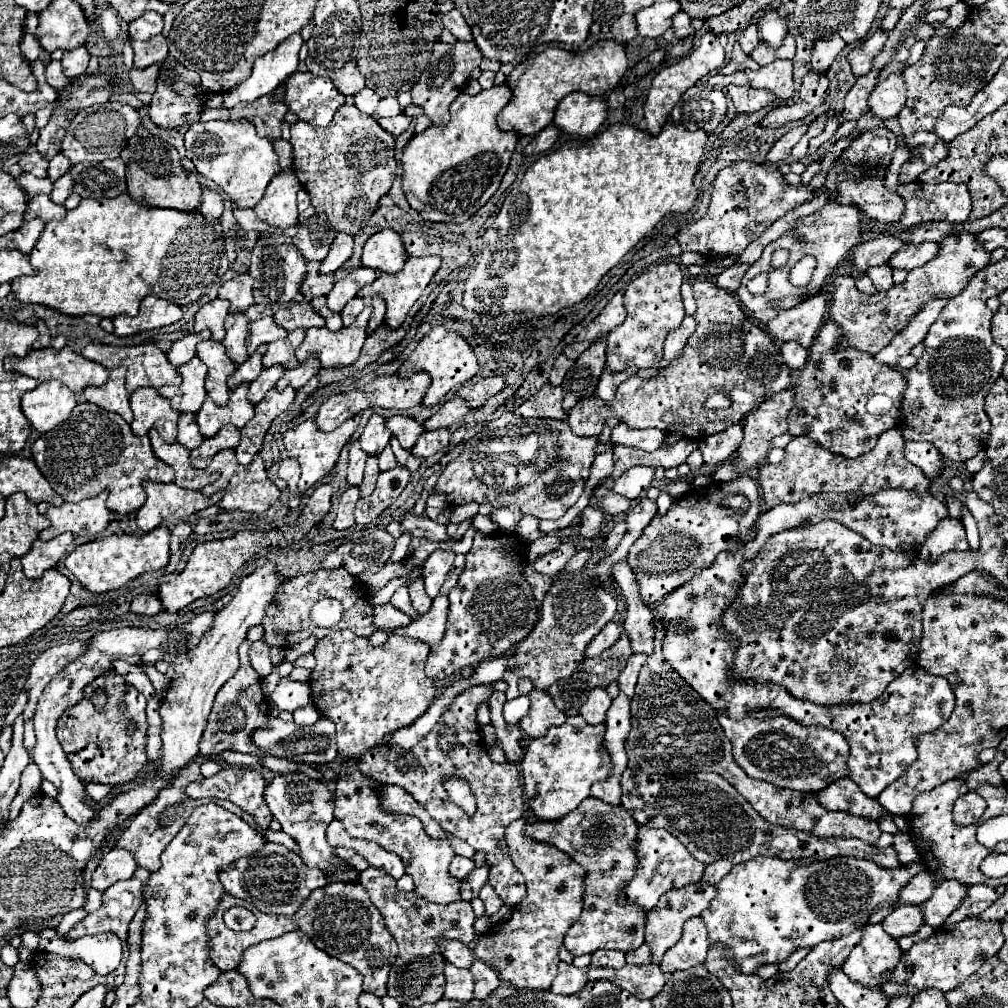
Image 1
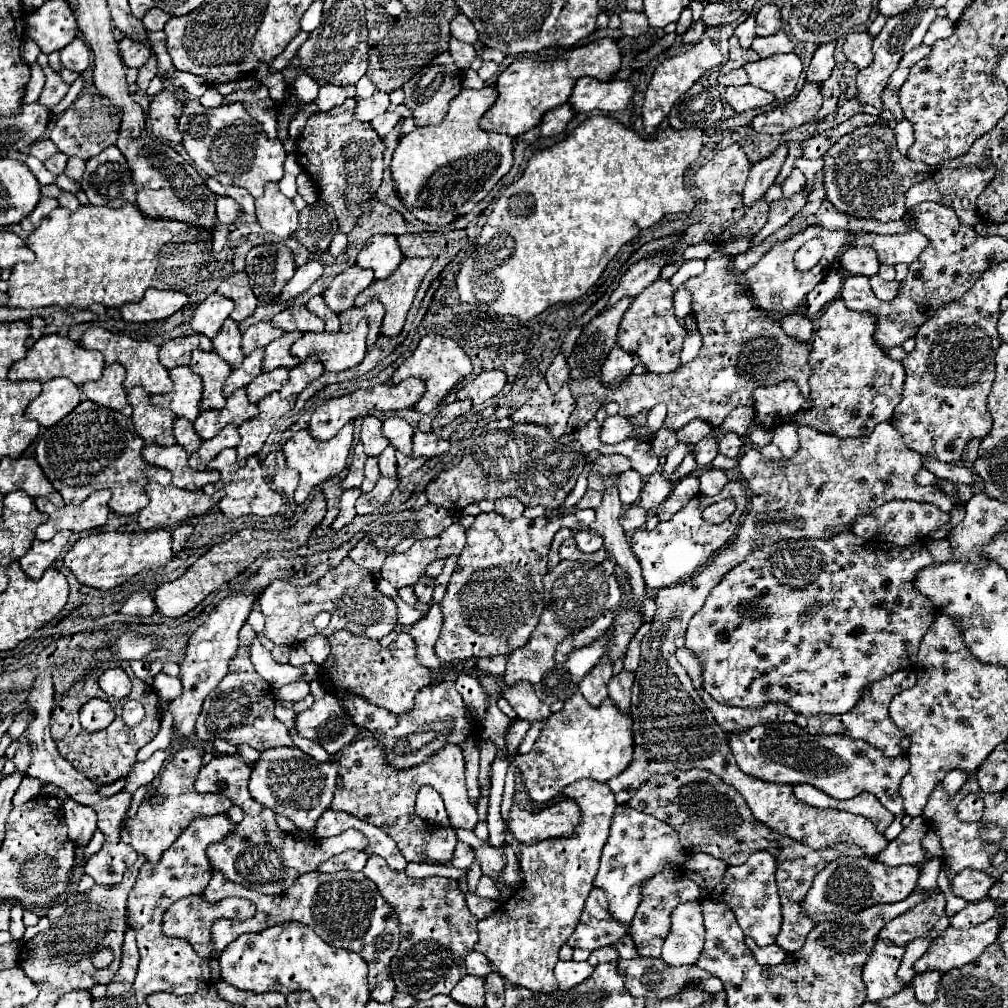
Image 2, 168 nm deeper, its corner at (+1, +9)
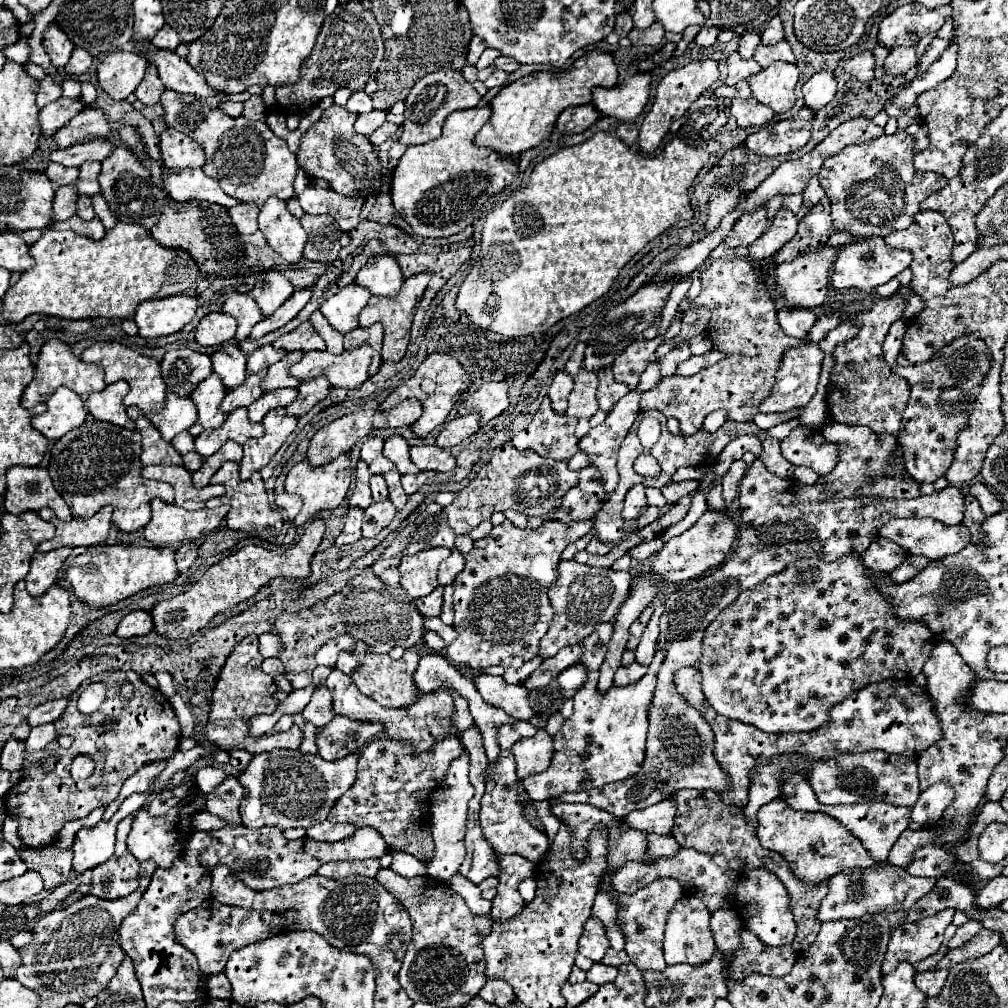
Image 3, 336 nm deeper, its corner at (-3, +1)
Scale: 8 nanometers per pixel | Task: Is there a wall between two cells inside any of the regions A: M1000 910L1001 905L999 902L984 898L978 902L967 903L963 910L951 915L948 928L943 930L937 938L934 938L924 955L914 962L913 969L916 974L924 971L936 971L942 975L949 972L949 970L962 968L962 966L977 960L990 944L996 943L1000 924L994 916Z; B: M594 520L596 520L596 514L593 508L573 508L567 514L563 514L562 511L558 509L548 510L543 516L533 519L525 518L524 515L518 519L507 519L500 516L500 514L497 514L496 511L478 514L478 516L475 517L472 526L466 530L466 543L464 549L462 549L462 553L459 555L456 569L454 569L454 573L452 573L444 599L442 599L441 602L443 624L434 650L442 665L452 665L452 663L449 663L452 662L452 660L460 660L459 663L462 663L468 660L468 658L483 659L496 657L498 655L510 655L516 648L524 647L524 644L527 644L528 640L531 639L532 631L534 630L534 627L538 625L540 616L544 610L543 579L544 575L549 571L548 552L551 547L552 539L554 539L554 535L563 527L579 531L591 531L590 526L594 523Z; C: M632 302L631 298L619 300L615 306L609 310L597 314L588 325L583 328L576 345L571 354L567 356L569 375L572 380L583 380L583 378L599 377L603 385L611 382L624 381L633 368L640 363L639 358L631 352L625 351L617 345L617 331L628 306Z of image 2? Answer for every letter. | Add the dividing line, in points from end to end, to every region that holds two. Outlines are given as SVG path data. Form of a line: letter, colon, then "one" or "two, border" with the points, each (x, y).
A: two, border (993, 918), (985, 919), (966, 929), (950, 925)
B: one
C: two, border (616, 345), (605, 357), (599, 376)

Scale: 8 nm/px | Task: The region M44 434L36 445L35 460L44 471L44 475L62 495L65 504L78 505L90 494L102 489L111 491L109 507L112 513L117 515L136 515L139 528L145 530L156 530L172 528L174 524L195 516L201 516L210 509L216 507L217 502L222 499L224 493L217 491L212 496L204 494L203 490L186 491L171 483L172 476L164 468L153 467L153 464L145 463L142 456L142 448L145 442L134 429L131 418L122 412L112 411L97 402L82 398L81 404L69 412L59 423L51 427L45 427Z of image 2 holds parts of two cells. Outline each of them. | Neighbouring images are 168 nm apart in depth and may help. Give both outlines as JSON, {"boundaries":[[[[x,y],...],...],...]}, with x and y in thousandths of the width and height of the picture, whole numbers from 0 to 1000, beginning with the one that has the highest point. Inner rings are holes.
{"boundaries":[[[[81,395],[80,401],[59,420],[45,424],[36,441],[35,456],[44,471],[62,491],[64,500],[77,501],[89,490],[101,485],[110,487],[108,503],[116,511],[136,511],[146,502],[146,478],[161,482],[170,479],[171,472],[163,464],[144,459],[141,444],[144,438],[133,426],[130,415],[111,408],[96,399]]],[[[152,477],[146,478],[144,485],[147,500],[135,511],[138,524],[142,527],[171,524],[173,520],[199,512],[214,503],[222,491],[220,486],[205,492],[201,486],[185,487],[172,479],[161,482]]]]}

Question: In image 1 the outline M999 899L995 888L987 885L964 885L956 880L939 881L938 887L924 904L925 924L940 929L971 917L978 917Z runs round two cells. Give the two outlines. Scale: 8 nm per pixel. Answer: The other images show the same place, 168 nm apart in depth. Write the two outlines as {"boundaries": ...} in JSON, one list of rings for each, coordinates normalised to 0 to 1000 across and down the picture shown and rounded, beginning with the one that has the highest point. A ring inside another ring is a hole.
{"boundaries":[[[[934,872],[922,894],[913,897],[917,903],[918,917],[929,922],[935,921],[939,910],[953,898],[960,886],[961,879],[948,873]]],[[[960,878],[961,886],[958,892],[951,898],[941,910],[939,910],[937,919],[949,917],[963,910],[970,910],[981,901],[983,897],[991,892],[991,887],[987,885],[987,881],[979,878]]]]}

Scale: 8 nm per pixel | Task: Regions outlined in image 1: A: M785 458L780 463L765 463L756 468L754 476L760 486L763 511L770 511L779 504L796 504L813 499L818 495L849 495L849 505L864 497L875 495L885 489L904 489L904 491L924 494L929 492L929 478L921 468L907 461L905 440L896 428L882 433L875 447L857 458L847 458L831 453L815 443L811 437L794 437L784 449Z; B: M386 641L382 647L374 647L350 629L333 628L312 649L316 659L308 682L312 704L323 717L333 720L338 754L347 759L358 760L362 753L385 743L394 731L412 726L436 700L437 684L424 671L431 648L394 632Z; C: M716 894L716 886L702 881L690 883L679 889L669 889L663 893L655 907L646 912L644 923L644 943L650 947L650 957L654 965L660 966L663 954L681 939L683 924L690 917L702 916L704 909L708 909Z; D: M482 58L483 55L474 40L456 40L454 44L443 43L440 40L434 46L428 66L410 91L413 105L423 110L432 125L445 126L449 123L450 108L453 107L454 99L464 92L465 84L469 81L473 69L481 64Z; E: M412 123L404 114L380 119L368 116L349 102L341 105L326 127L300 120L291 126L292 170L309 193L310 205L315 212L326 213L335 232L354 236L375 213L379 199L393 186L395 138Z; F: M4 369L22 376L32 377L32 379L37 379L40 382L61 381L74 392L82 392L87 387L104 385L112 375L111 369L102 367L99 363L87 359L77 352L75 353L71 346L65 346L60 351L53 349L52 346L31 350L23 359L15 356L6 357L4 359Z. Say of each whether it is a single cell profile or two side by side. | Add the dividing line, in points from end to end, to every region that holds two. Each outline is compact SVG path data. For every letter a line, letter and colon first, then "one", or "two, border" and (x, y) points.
A: one
B: one
C: one
D: one
E: two, border (377, 119), (376, 122), (394, 138)
F: one

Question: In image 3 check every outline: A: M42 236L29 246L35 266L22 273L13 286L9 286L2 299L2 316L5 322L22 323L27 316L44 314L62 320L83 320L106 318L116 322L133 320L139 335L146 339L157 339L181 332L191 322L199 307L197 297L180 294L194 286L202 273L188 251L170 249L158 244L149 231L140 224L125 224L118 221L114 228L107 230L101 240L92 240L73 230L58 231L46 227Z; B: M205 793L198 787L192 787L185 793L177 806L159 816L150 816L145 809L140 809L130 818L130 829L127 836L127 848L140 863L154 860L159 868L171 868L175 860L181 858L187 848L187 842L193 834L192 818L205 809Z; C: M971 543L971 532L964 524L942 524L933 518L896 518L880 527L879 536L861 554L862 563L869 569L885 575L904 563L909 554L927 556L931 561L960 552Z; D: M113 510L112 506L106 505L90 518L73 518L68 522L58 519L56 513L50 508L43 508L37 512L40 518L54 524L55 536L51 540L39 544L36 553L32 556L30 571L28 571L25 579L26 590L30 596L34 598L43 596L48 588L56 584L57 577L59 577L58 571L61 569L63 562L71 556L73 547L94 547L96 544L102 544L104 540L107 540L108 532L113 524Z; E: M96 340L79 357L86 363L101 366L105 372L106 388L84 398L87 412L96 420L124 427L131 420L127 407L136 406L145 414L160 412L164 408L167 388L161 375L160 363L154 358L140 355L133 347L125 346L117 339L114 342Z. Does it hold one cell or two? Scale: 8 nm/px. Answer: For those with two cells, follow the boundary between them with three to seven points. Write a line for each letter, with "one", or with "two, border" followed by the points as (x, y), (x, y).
A: two, border (179, 294), (143, 301), (135, 309), (133, 319)
B: one
C: two, border (879, 535), (892, 539), (909, 553)
D: two, border (72, 547), (62, 546), (44, 552), (36, 551)
E: two, border (107, 385), (117, 379), (123, 379), (128, 384), (128, 391), (122, 401), (126, 407)

